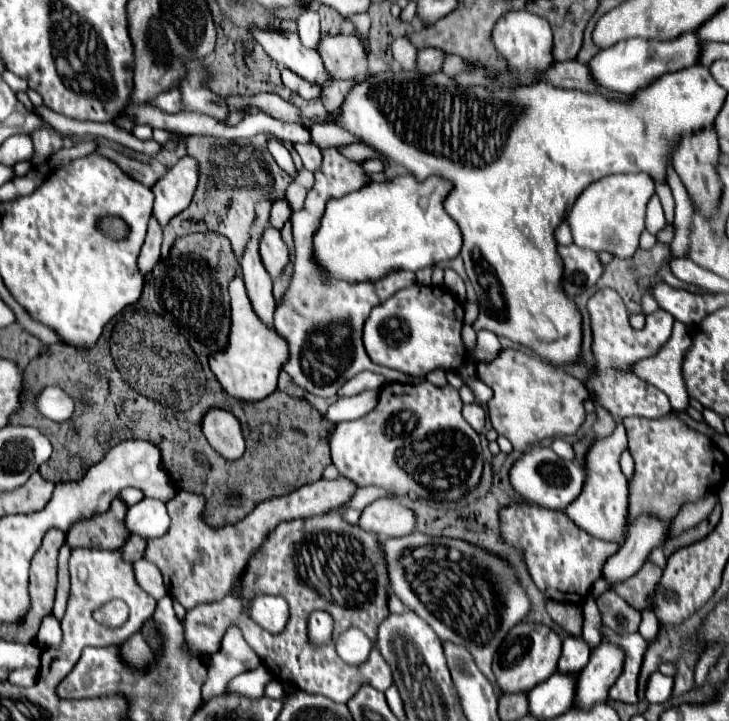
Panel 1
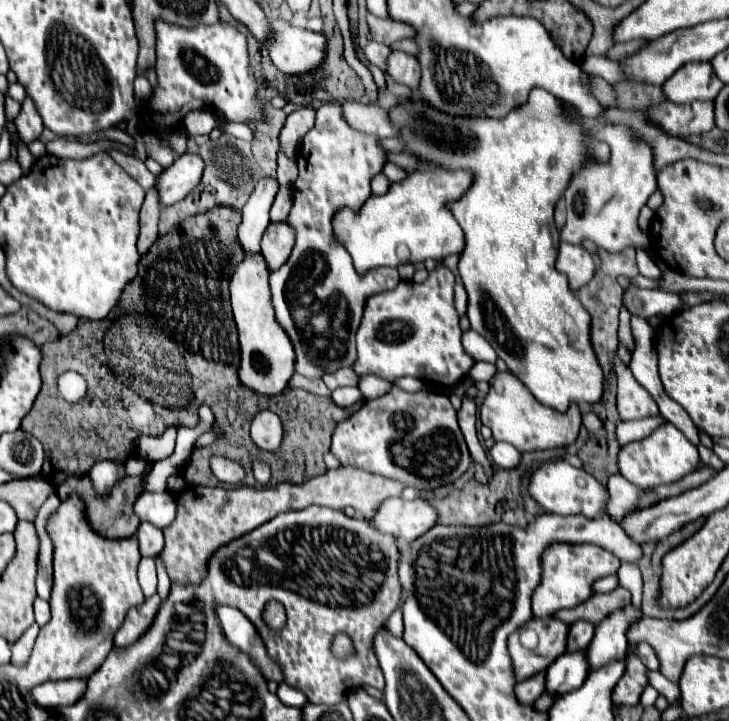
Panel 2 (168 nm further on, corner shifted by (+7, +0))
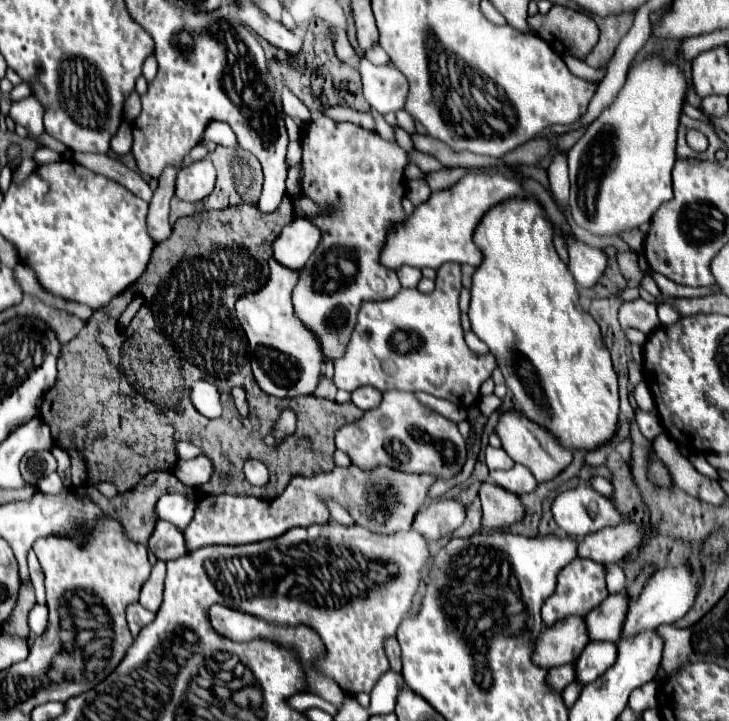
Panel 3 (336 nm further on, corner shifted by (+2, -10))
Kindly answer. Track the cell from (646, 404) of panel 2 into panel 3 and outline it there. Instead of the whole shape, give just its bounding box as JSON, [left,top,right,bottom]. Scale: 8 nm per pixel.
[636,410,664,442]

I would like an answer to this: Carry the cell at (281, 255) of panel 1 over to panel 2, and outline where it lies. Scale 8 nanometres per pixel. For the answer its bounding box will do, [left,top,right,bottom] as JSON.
[261,222,295,270]

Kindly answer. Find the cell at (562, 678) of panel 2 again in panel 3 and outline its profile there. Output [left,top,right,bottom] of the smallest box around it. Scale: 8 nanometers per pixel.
[576,642,616,684]

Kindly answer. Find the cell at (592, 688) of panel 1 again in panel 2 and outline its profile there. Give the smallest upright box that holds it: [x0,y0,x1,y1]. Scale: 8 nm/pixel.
[587,604,641,670]

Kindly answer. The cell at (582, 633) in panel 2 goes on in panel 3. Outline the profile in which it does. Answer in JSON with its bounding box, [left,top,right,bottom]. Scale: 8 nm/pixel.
[586,590,630,642]

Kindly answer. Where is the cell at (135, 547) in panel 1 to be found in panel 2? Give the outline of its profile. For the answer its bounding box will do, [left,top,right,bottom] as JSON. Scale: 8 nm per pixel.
[137,522,163,556]

